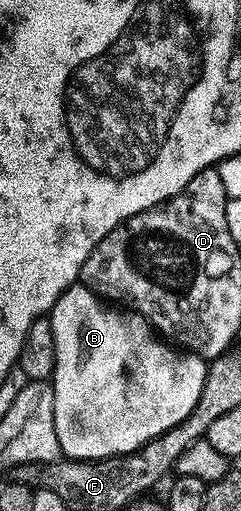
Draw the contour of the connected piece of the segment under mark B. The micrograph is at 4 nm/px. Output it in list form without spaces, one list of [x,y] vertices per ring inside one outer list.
[[[78,282],[57,299],[47,319],[55,338],[55,370],[51,377],[55,434],[68,459],[106,460],[109,456],[125,456],[143,447],[151,438],[171,430],[171,426],[183,422],[183,418],[195,410],[205,389],[206,361],[181,350],[172,352],[144,316],[110,306],[101,296]]]

